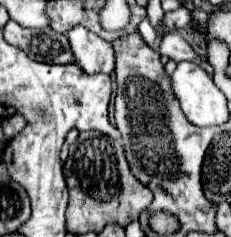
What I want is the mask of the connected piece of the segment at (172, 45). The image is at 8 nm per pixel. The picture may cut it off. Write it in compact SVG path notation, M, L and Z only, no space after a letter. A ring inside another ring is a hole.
M165 36L159 44L159 52L175 62L181 62L181 60L191 60L191 62L197 62L201 64L209 74L213 74L213 68L209 64L203 64L199 60L199 56L195 52L191 52L191 46L181 38L181 36Z

